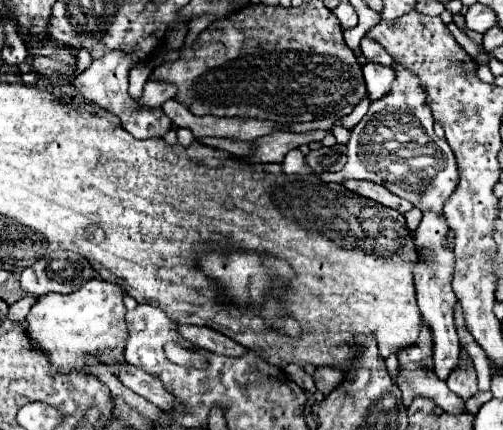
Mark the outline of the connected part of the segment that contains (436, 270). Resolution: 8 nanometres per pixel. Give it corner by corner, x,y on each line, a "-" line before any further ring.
435,212
423,214
423,220
415,232
415,246
419,246
419,262
413,268
417,304
419,304
423,318
427,320
427,324
433,330
433,342
435,342
433,368
435,368
435,372
445,372
445,374
449,374
449,370
453,370
457,366
457,358
461,352
459,336
457,336
457,330
453,324
453,306
455,306
457,298
451,288
451,276
453,276
455,256
453,256
453,250
447,246
447,240
445,240
447,232
449,232
449,228
447,228
447,220
443,214
435,214

